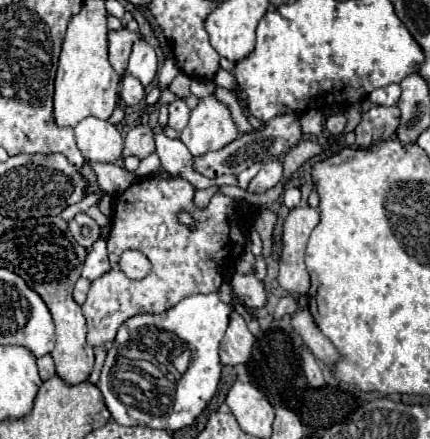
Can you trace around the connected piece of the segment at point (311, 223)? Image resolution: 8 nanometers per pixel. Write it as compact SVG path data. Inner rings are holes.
M295 207L283 221L283 251L279 257L279 285L289 293L307 293L309 273L305 269L305 245L319 223L319 211Z

